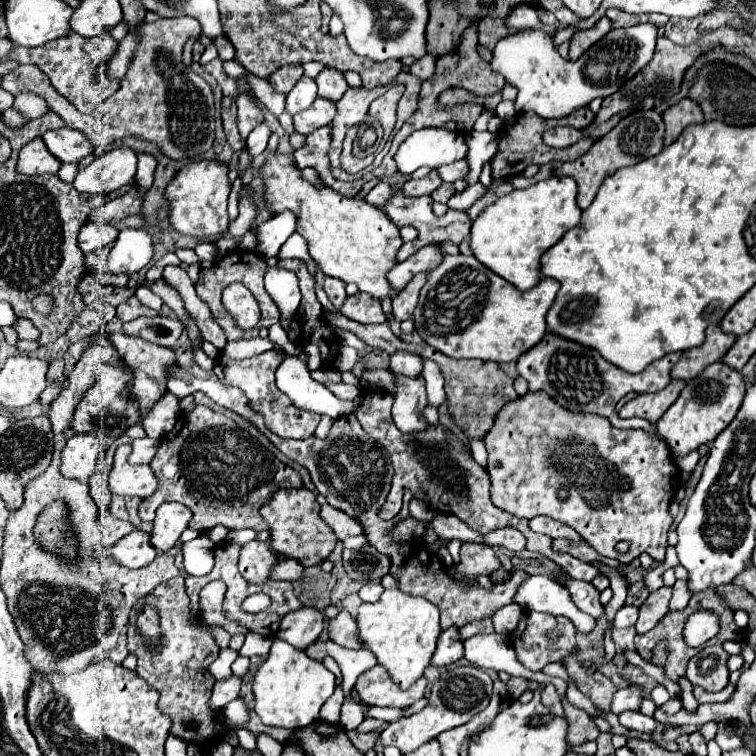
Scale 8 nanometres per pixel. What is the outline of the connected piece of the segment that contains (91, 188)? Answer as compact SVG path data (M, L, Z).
M115 147L113 151L97 157L91 165L83 167L73 187L81 193L91 195L109 195L111 191L131 183L137 171L137 157L127 147Z

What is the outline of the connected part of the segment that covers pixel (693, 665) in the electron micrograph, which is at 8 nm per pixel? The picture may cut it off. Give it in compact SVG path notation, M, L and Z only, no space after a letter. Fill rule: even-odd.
M721 645L705 647L689 659L685 677L693 685L703 687L705 691L717 693L717 691L725 689L727 683L729 683L727 657L729 657L729 653L725 653Z

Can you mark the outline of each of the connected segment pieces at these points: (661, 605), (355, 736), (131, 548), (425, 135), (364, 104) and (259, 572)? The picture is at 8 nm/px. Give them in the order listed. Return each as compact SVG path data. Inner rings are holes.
M661 587L647 597L647 601L639 607L639 619L635 623L637 633L647 633L659 623L659 619L667 613L669 599L671 599L669 587Z
M371 731L371 733L365 733L365 735L359 735L359 733L347 733L347 735L349 735L351 743L353 743L361 753L367 753L369 749L375 747L379 733L381 733L381 731Z
M133 531L129 535L125 535L119 543L115 543L115 547L111 551L105 549L95 549L97 559L101 557L115 557L121 565L129 567L129 569L139 569L147 563L151 563L157 557L155 547L151 547L151 535L145 531Z
M419 129L399 145L395 163L403 175L409 175L419 167L437 169L465 157L467 143L462 133L447 129Z
M385 85L385 87L375 87L375 89L365 89L365 87L349 87L345 91L345 95L337 101L337 115L333 119L333 143L331 143L331 151L329 151L329 159L331 159L331 169L333 169L333 175L337 179L342 181L355 181L360 179L367 172L377 168L383 157L388 153L392 139L389 139L382 151L376 155L374 162L364 170L356 174L347 174L341 165L339 165L339 155L341 155L341 149L343 149L343 139L349 131L349 127L353 125L361 125L367 117L367 109L371 105L373 99L377 99L379 95L383 95L387 91L387 87L391 85Z
M255 539L243 545L239 557L239 571L249 583L269 581L269 575L277 565L279 565L279 555L271 551L269 543Z

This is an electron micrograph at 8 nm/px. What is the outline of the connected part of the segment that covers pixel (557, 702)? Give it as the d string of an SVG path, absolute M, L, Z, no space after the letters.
M551 683L543 687L543 691L541 691L541 703L543 703L545 707L549 707L551 713L563 717L563 705L561 705L561 699L559 699L559 695L555 693L555 687L553 687Z

